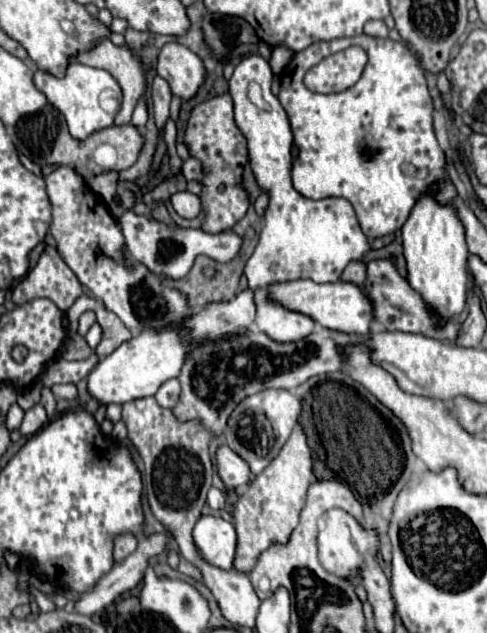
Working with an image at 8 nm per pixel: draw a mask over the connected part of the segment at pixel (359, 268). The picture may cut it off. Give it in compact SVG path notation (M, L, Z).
M353 260L347 264L347 268L343 270L341 280L347 282L355 282L355 284L363 284L367 278L367 264L363 260Z

